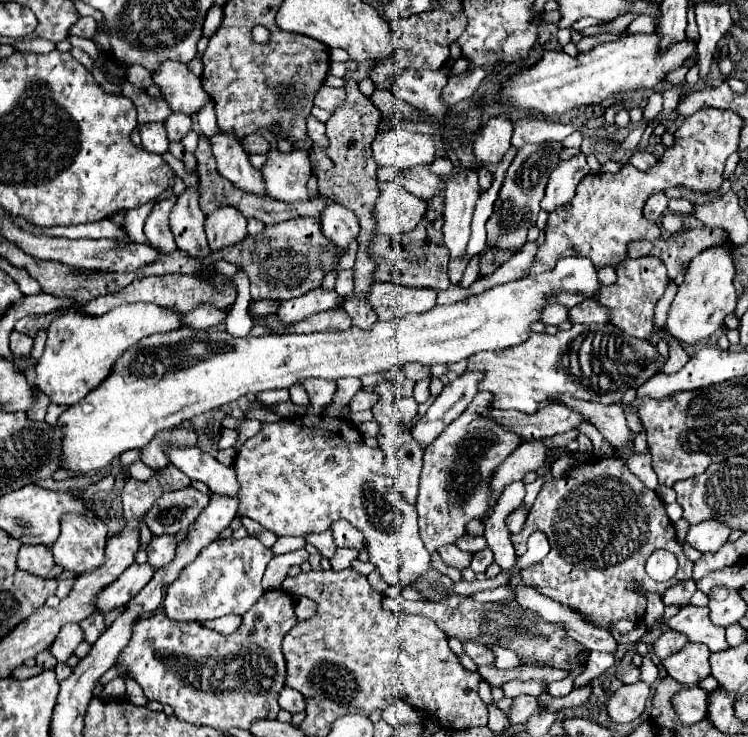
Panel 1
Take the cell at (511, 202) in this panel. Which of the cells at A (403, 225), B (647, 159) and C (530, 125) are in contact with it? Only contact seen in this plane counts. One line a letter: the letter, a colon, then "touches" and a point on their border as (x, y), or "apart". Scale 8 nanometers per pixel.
A: apart
B: apart
C: touches (538, 143)

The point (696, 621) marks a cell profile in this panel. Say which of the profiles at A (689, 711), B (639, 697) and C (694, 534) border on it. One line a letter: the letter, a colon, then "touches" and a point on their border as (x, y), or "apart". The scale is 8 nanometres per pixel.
A: apart
B: apart
C: apart

